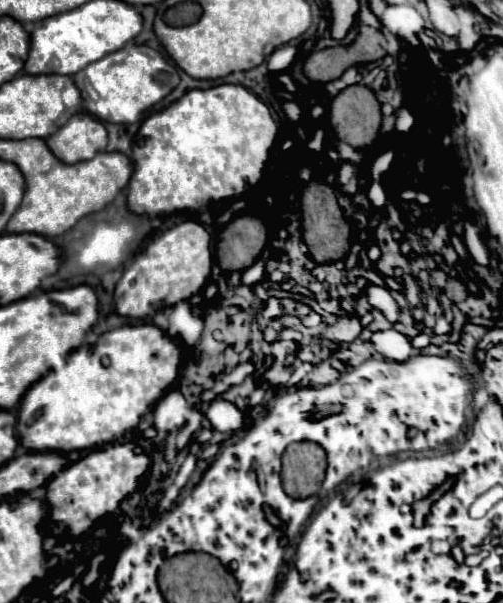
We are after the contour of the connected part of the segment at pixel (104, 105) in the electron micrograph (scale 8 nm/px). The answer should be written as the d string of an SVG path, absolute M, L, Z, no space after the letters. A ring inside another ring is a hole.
M126 44L124 48L104 56L98 62L86 66L86 70L74 74L86 110L100 122L112 124L134 124L140 114L170 94L180 82L180 70L162 54L148 46ZM86 76L86 84L84 84Z

